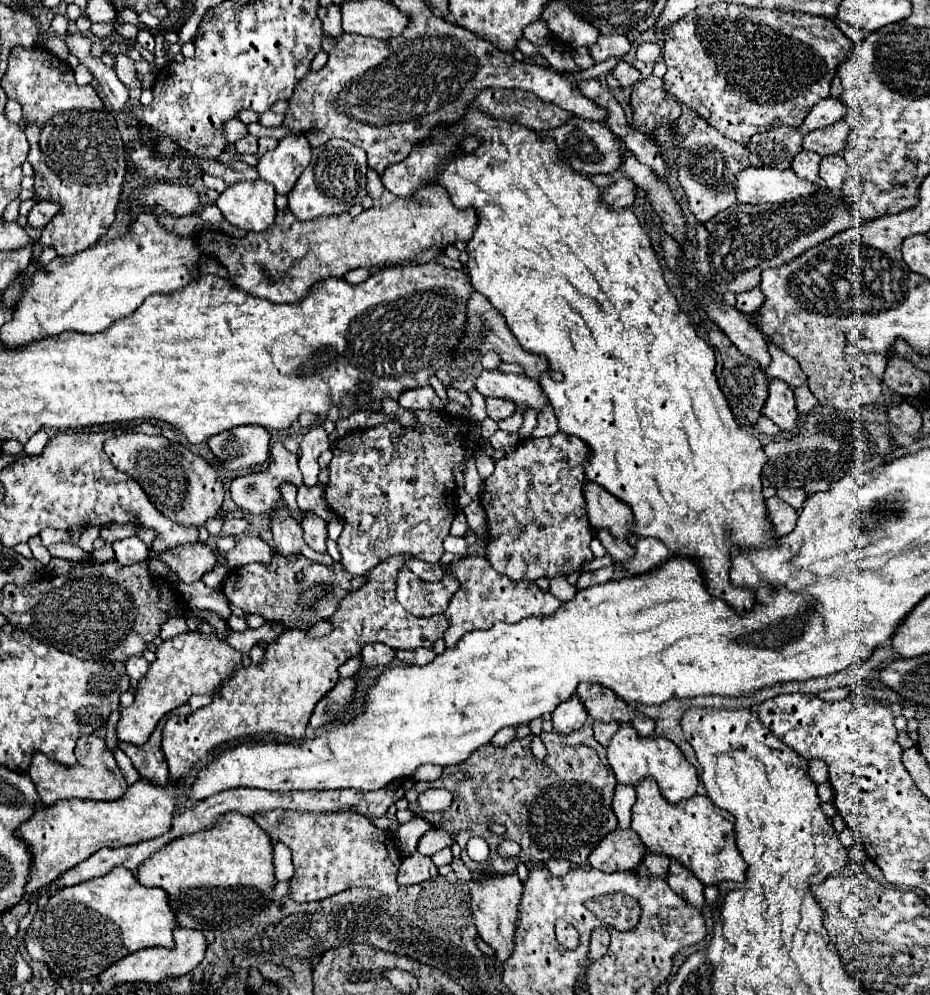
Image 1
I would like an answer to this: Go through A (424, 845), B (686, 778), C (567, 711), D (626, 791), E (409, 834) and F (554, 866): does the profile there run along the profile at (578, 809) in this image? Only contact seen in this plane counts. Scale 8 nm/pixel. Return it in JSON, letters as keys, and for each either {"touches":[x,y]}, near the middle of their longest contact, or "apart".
{"A":{"touches":[446,831]},"B":{"touches":[610,765]},"C":{"touches":[571,731]},"D":{"touches":[611,807]},"E":{"touches":[425,819]},"F":{"touches":[557,858]}}

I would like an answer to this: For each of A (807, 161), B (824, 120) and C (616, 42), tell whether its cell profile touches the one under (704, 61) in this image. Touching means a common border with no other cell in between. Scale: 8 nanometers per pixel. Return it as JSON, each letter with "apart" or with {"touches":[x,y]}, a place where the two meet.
{"A":"apart","B":{"touches":[811,109]},"C":"apart"}

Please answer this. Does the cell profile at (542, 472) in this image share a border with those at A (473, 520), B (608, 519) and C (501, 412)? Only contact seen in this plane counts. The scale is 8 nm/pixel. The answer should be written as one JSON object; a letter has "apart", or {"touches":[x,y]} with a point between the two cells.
{"A":{"touches":[485,518]},"B":{"touches":[585,507]},"C":"apart"}

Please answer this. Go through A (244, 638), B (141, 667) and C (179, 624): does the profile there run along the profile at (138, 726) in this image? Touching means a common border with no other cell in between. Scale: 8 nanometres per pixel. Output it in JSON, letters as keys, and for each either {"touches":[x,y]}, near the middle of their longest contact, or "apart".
{"A":{"touches":[233,647]},"B":{"touches":[146,673]},"C":{"touches":[175,635]}}

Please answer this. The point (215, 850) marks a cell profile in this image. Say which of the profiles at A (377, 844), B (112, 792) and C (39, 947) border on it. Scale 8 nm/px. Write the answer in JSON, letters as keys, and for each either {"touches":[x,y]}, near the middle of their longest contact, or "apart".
{"A":{"touches":[262,829]},"B":"apart","C":{"touches":[165,896]}}

